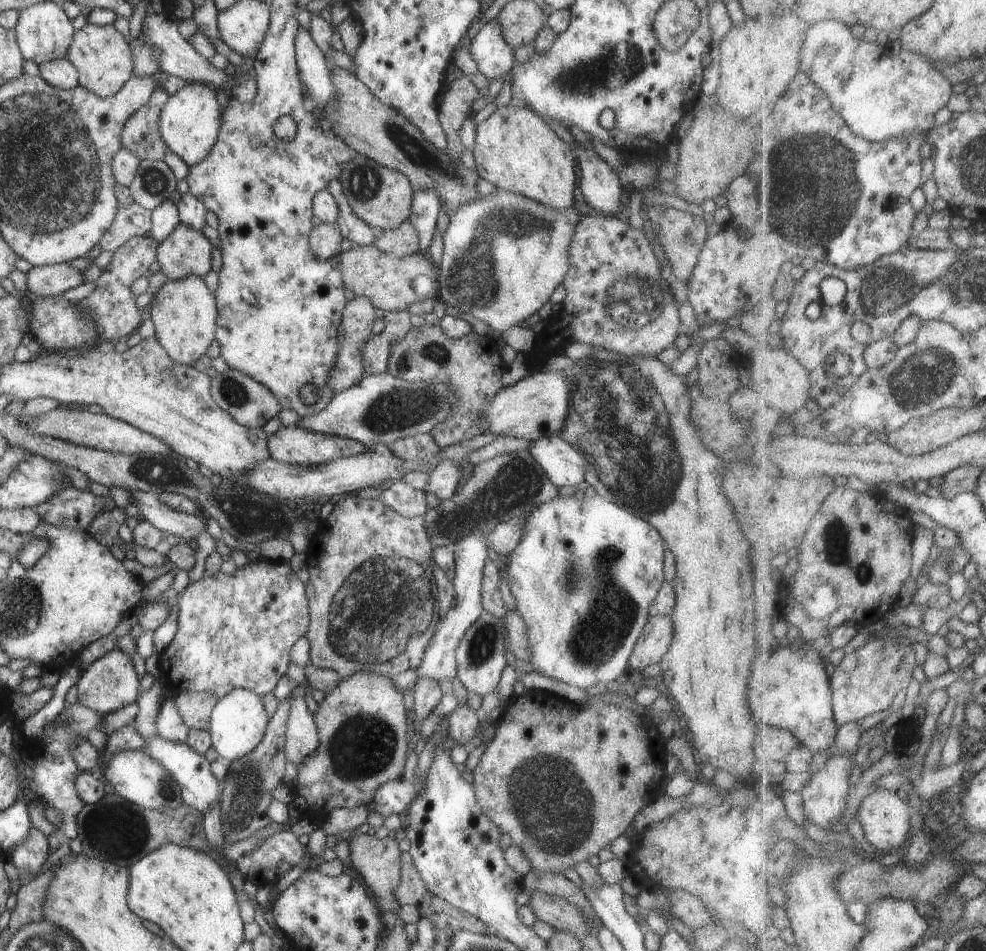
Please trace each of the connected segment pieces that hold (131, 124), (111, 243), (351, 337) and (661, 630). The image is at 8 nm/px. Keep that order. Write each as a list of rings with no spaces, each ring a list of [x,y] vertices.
[[[157,86],[147,102],[132,112],[123,125],[121,146],[138,156],[139,160],[163,160],[168,146],[159,134],[158,116],[167,97],[165,89]]]
[[[132,203],[127,208],[119,205],[113,222],[98,240],[99,248],[112,253],[130,236],[146,233],[151,228],[150,214],[152,211]]]
[[[354,296],[353,299],[345,303],[340,320],[345,334],[343,340],[341,340],[341,344],[338,344],[336,360],[328,374],[328,385],[332,388],[332,394],[357,384],[365,376],[361,350],[365,344],[372,342],[371,325],[375,319],[374,306],[370,303],[369,298]]]
[[[663,615],[649,616],[628,656],[627,668],[642,671],[645,666],[658,663],[667,652],[669,644],[671,620]]]

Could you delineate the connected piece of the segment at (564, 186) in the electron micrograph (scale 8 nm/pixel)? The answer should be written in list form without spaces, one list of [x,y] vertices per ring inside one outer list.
[[[511,103],[497,107],[477,124],[472,155],[475,172],[496,188],[525,195],[554,209],[573,207],[576,156],[527,106]]]

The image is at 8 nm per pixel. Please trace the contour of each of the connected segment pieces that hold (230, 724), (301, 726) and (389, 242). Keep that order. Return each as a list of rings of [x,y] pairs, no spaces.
[[[233,689],[218,699],[210,712],[210,743],[219,760],[230,763],[257,746],[269,717],[263,709],[262,698],[249,689]]]
[[[291,682],[288,697],[291,697],[293,702],[288,710],[286,720],[284,755],[286,760],[289,760],[296,767],[318,745],[318,730],[314,723],[314,717],[305,707],[304,694],[305,688],[303,686],[297,686],[294,682]]]
[[[405,219],[393,230],[376,231],[372,244],[381,252],[403,258],[418,250],[418,234],[408,219]]]

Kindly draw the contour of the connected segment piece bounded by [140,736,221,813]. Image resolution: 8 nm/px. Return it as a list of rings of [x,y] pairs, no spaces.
[[[155,736],[145,741],[145,745],[140,751],[158,760],[172,774],[172,777],[181,786],[182,802],[186,805],[190,805],[199,812],[206,813],[220,802],[221,784],[209,771],[210,762],[203,755],[191,750],[184,742],[166,741]]]

